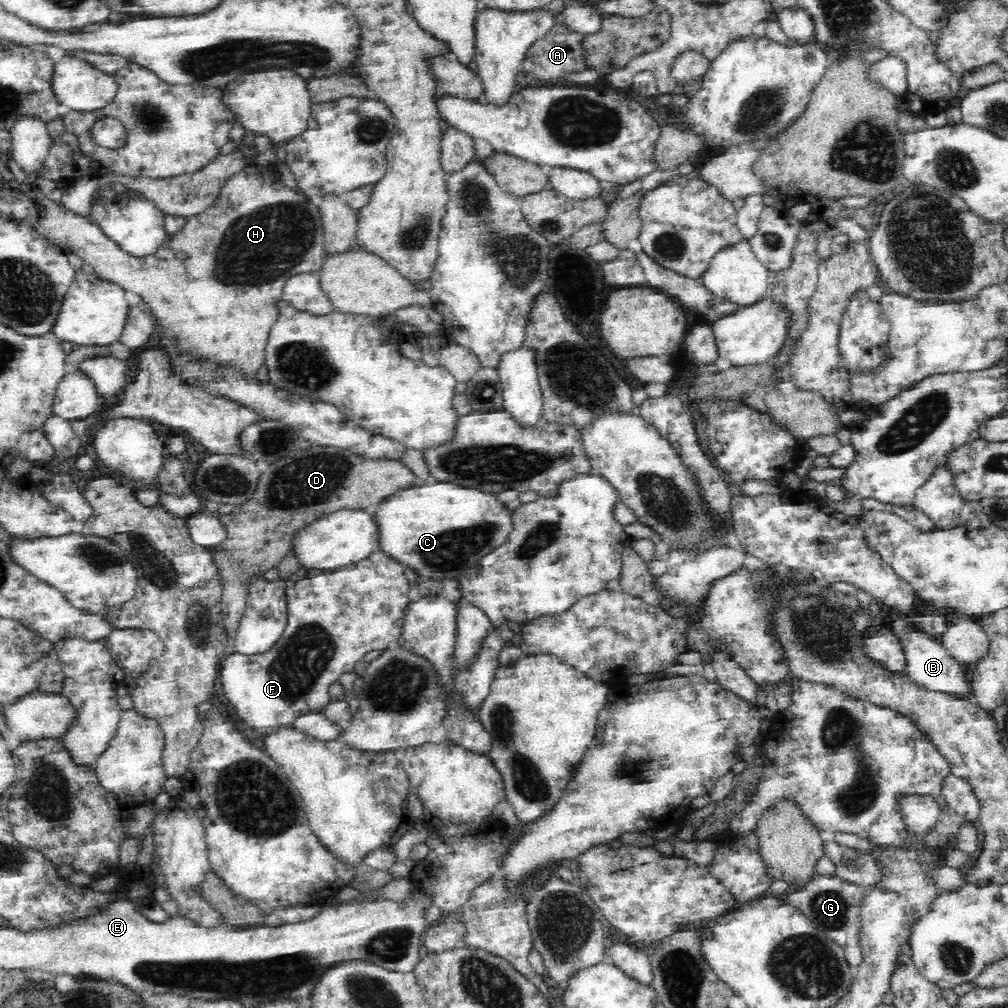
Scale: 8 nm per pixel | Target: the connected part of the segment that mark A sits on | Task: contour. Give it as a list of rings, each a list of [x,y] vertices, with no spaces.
[[[558,21],[546,36],[532,44],[521,62],[521,70],[534,81],[533,86],[548,88],[568,86],[568,82],[574,74],[581,74],[590,68],[588,57],[586,57],[586,48],[584,48],[584,38],[586,38],[585,34],[570,29],[570,25],[566,21]]]

